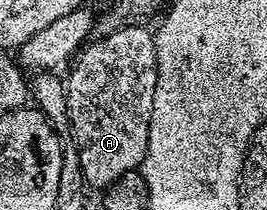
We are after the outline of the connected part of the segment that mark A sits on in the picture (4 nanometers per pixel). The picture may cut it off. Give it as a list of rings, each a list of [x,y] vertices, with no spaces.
[[[147,25],[131,26],[130,28],[122,28],[118,32],[110,32],[110,36],[106,36],[105,38],[89,41],[87,45],[75,55],[74,61],[70,66],[72,71],[69,72],[68,78],[66,74],[66,89],[68,92],[66,96],[66,108],[68,109],[66,122],[69,127],[72,125],[72,138],[76,141],[76,143],[74,143],[74,149],[80,161],[84,181],[91,189],[93,186],[96,192],[103,192],[107,186],[112,184],[114,180],[121,178],[126,172],[140,170],[144,165],[144,157],[148,151],[150,116],[154,108],[154,88],[156,87],[156,39],[153,31],[148,29],[149,27]]]

